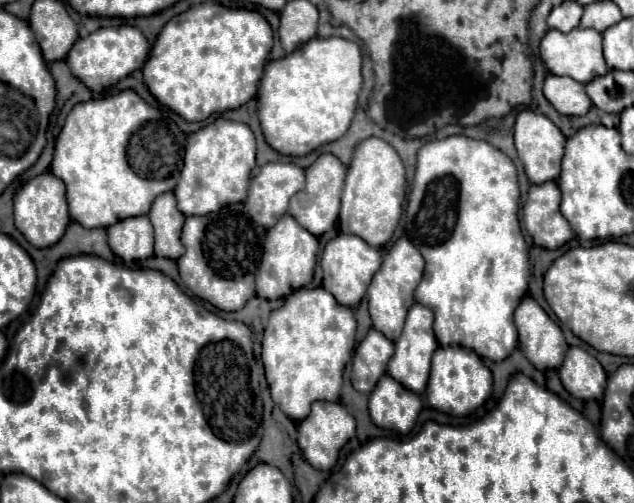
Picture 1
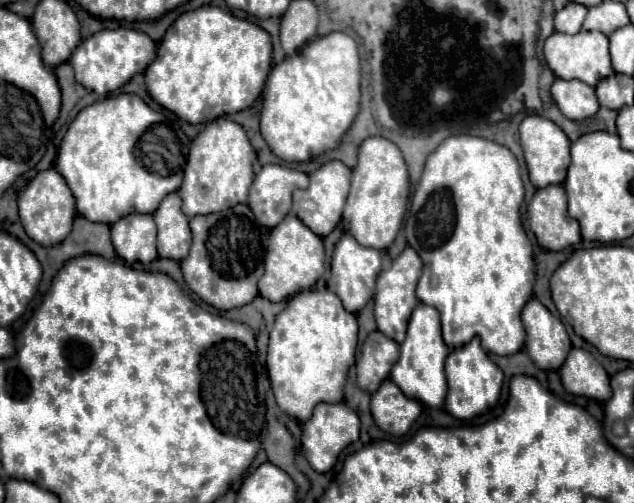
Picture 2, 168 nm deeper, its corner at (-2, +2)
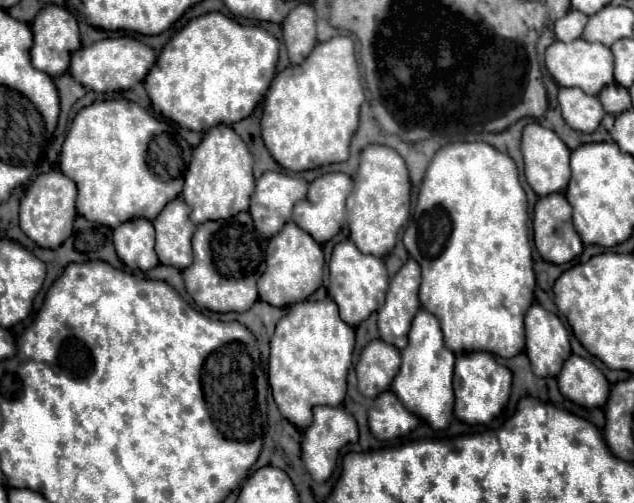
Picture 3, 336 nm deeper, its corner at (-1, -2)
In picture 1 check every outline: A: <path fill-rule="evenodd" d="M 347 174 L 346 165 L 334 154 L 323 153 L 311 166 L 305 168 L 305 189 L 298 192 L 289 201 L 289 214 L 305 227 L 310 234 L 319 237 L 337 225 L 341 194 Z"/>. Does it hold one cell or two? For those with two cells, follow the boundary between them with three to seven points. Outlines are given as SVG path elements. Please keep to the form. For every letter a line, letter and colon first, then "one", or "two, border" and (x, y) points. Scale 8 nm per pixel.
A: one

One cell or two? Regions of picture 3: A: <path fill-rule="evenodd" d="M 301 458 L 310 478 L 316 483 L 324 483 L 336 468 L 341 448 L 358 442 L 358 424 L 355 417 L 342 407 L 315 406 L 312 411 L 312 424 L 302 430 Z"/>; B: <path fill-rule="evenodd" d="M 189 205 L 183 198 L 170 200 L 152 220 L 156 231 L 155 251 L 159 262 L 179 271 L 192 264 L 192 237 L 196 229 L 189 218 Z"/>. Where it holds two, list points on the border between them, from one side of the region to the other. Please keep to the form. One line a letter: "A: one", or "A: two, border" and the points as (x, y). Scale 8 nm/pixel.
A: one
B: one

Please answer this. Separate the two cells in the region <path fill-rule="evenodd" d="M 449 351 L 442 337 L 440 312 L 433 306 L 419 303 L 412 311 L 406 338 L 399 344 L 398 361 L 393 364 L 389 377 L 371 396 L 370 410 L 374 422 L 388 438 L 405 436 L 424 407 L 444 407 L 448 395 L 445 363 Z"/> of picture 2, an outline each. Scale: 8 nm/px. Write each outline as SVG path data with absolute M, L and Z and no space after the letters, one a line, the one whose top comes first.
M419 303L412 311L406 338L399 344L399 358L393 364L390 380L397 384L397 388L400 388L406 397L411 397L420 405L442 408L448 395L445 363L449 351L449 346L442 337L440 312L433 306Z
M390 377L382 382L370 401L376 426L392 439L405 436L423 412L423 408L416 400L406 397L400 388L397 388L397 384L392 383Z

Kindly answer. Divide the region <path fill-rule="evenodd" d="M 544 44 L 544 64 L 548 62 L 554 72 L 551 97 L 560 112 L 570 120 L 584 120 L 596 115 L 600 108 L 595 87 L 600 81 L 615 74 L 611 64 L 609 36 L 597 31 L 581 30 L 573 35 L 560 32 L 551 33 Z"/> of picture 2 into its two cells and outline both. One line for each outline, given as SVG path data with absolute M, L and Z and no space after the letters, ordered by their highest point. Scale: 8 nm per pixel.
M581 30L573 35L554 32L545 41L543 62L548 62L554 77L562 80L581 80L584 84L596 87L604 78L615 74L611 64L609 36L602 32Z
M554 77L551 97L560 112L570 120L584 120L596 115L600 108L595 87L581 80L562 80Z

